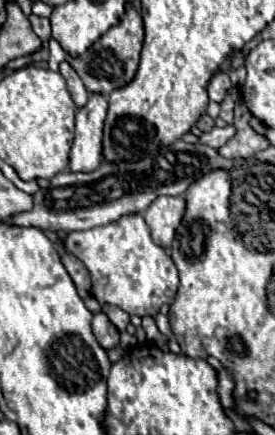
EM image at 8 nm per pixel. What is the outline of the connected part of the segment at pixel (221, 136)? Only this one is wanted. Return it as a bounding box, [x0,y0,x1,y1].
[198,126,234,148]

